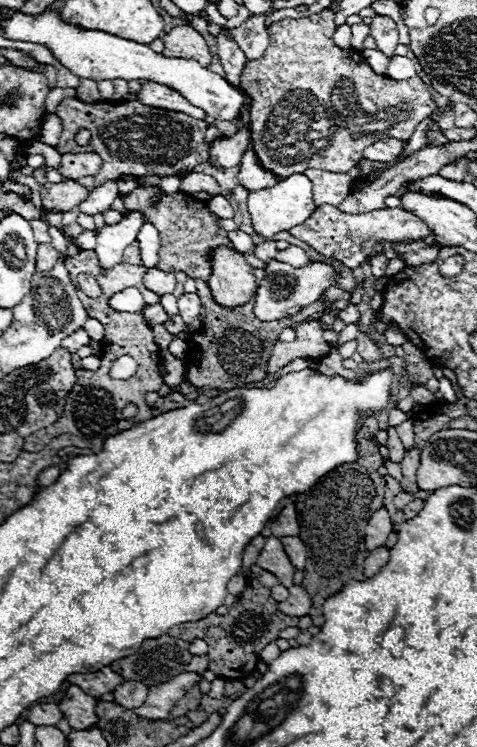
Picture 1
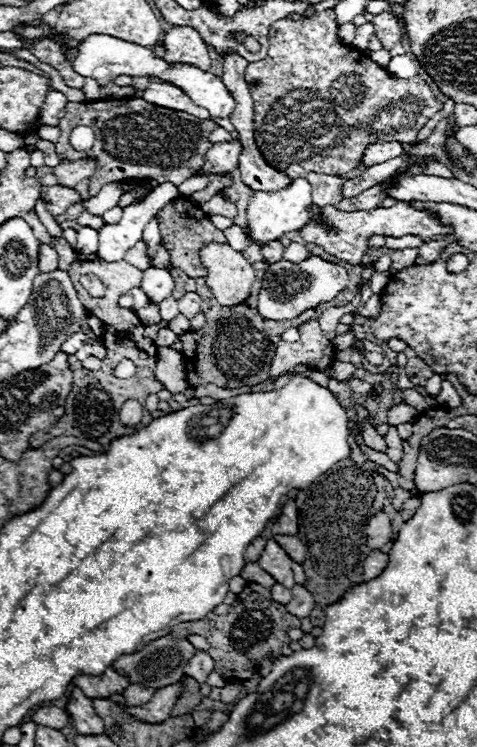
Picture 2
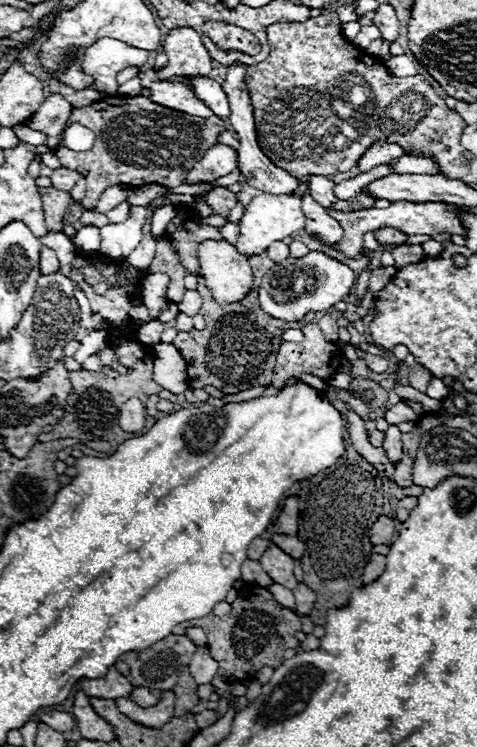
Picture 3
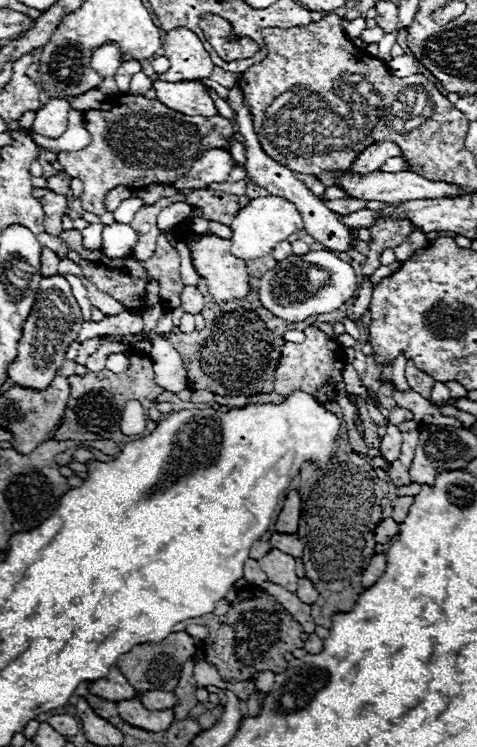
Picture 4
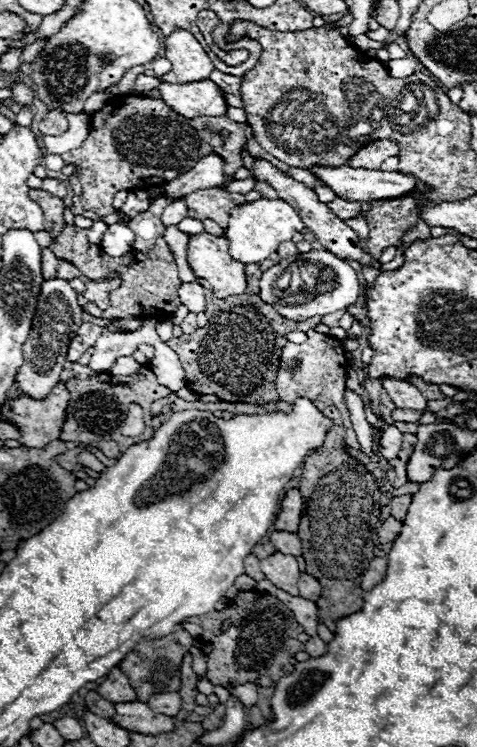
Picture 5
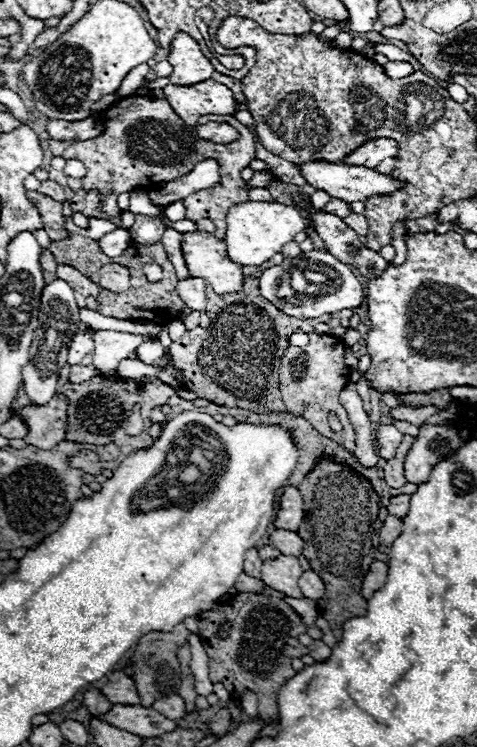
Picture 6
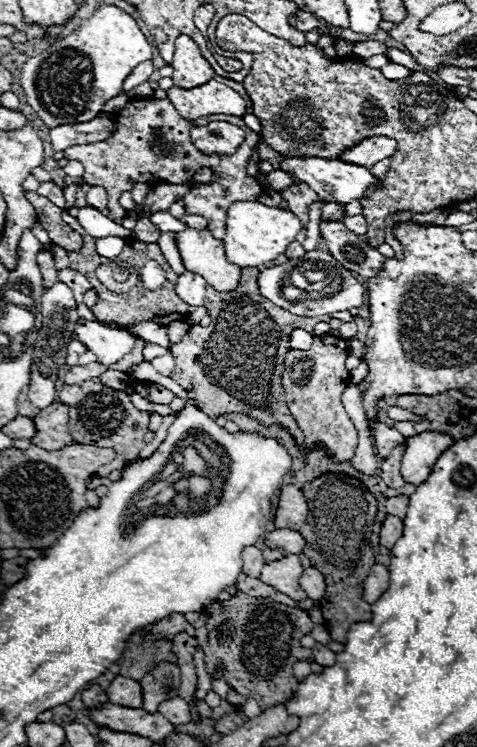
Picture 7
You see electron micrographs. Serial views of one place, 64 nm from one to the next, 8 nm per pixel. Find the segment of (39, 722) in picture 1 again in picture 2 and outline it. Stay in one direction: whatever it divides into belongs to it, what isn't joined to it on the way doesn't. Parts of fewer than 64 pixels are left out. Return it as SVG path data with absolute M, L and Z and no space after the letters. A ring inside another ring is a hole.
M46 706L46 708L38 708L32 716L32 720L38 724L38 726L48 726L48 728L54 728L54 730L62 730L64 726L70 724L70 716L56 708L56 706Z

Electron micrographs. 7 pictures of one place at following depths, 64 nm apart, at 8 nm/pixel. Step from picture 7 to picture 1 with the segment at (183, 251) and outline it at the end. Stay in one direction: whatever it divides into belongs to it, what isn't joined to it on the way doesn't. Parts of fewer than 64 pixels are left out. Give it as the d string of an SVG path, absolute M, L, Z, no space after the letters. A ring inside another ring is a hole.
M218 246L208 252L212 274L208 278L208 286L218 304L234 308L246 304L256 292L254 268L246 262L244 254Z

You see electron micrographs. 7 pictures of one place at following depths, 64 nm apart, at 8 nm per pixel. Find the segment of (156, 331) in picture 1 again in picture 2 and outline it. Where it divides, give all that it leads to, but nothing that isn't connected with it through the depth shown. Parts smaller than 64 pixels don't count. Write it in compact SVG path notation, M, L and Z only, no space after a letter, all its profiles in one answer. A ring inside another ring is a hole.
M169 328L160 329L154 344L158 346L171 346L177 340L177 335Z

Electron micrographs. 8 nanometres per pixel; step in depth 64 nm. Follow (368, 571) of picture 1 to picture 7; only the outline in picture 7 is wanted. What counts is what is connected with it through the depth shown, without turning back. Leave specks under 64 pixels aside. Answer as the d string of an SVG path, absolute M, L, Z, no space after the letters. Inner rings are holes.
M374 564L374 568L370 570L368 580L364 582L364 600L368 604L374 604L388 588L390 584L390 572L386 566L382 564Z

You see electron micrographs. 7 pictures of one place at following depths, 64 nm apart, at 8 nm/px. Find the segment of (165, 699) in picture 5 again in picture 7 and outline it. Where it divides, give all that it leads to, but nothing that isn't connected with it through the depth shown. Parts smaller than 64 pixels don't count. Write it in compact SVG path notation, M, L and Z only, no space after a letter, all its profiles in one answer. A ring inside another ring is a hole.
M172 698L160 704L158 710L162 716L166 716L166 720L170 720L174 726L178 724L188 724L190 722L190 710L188 710L188 702L184 698Z

